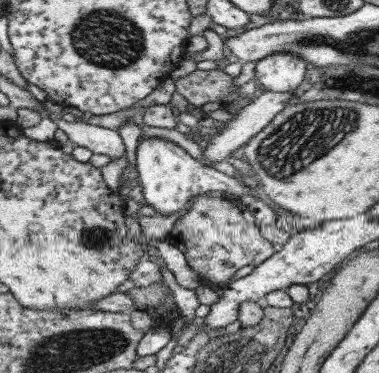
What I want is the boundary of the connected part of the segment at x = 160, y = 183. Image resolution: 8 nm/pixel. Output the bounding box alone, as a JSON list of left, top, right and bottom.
[135,137,261,216]

